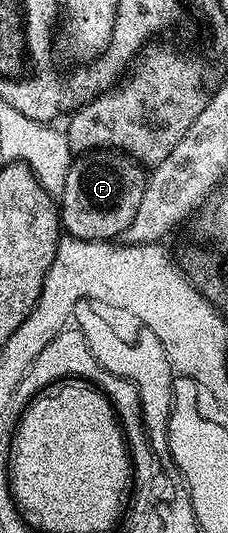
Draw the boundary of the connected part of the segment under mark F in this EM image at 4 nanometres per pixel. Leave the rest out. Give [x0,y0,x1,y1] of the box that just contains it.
[58,149,147,243]

